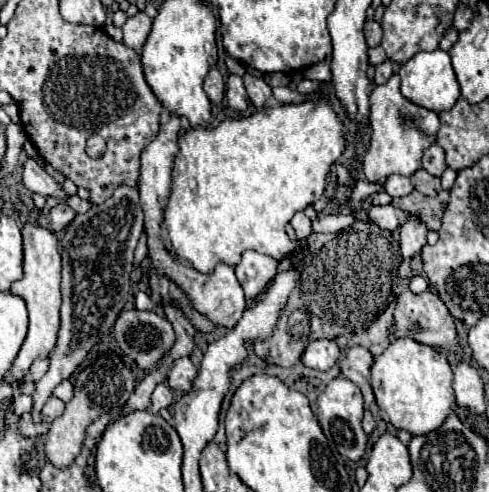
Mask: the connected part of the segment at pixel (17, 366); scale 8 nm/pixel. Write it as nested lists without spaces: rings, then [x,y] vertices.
[[[25,223],[23,229],[23,279],[11,283],[11,293],[19,295],[27,303],[29,311],[29,333],[21,345],[21,351],[17,359],[13,361],[13,367],[9,371],[9,377],[5,379],[13,387],[21,387],[17,381],[27,373],[29,365],[37,357],[49,357],[49,353],[55,347],[57,331],[59,331],[59,307],[61,307],[61,253],[59,253],[59,241],[55,233],[49,229],[43,229],[37,223]]]

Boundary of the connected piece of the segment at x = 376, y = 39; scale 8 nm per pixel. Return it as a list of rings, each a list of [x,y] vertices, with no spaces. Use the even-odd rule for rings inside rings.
[[[375,19],[367,21],[363,33],[365,33],[365,39],[367,39],[367,45],[369,45],[369,47],[377,47],[377,45],[381,43],[383,29],[381,29],[381,23],[379,23],[379,21],[375,21]]]

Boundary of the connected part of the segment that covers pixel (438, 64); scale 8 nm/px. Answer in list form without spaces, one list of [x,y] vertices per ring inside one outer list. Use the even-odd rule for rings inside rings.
[[[435,49],[431,53],[421,51],[421,53],[413,55],[407,63],[403,63],[399,67],[399,77],[401,77],[401,93],[403,93],[403,97],[407,97],[415,105],[431,109],[435,113],[451,109],[455,105],[455,101],[459,99],[459,95],[461,95],[455,71],[451,67],[449,53],[443,51],[443,49]]]

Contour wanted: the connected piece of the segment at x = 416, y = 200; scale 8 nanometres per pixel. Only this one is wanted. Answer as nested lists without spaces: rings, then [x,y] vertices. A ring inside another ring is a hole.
[[[441,189],[437,197],[421,195],[419,191],[411,191],[411,215],[417,215],[431,231],[437,231],[441,227],[441,217],[445,211],[445,205],[449,203],[449,191]]]

